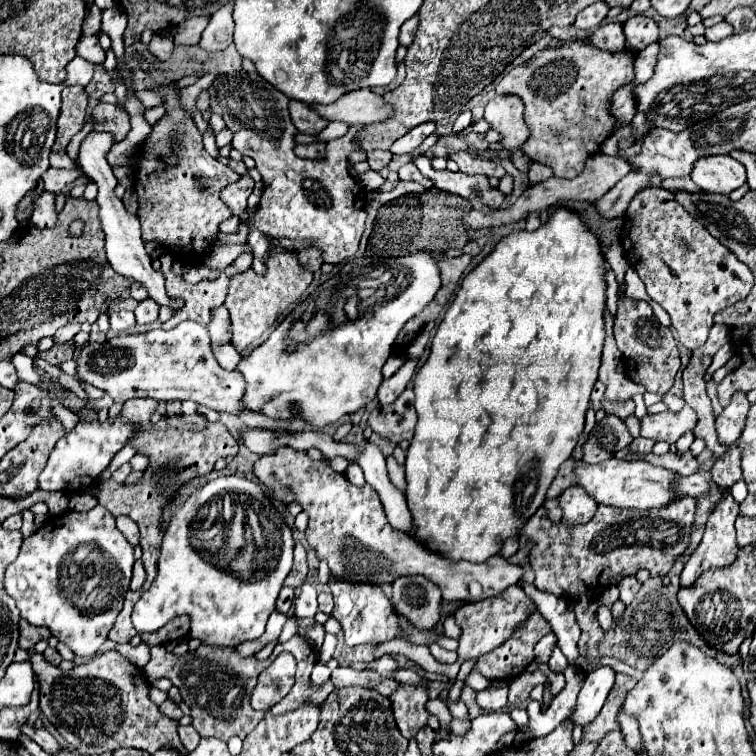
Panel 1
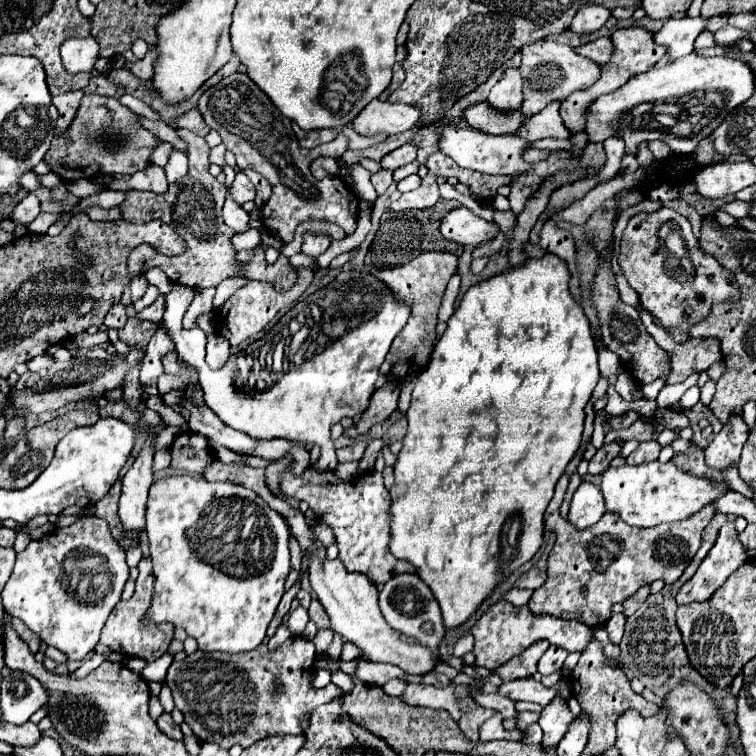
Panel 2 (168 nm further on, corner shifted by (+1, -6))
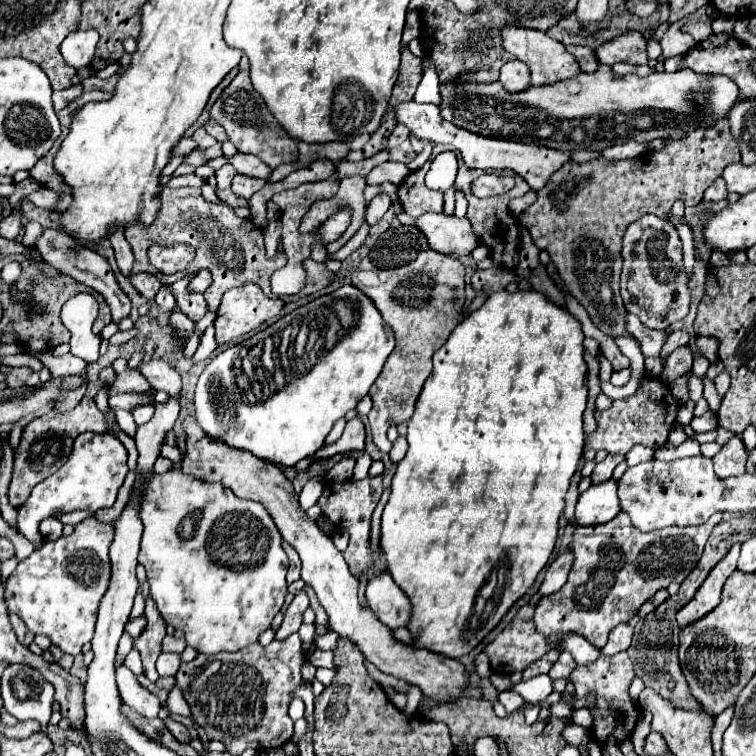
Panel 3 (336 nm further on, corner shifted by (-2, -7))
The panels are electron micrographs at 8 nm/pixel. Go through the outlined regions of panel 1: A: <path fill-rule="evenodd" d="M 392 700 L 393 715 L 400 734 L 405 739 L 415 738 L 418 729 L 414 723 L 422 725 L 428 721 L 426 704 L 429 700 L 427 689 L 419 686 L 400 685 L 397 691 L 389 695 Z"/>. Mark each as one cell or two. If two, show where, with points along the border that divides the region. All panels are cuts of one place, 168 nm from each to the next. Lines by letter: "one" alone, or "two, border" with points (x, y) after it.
A: one

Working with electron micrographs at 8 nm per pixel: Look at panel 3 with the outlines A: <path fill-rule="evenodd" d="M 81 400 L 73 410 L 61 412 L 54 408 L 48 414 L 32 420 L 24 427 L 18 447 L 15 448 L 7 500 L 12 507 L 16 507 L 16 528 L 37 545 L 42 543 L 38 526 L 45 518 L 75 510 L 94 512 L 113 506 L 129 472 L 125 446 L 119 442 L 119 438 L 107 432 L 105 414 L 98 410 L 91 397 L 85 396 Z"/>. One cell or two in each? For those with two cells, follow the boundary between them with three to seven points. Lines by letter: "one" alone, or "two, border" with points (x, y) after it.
A: two, border (106, 432), (80, 433), (73, 440), (68, 457), (49, 476), (42, 479), (16, 507)

